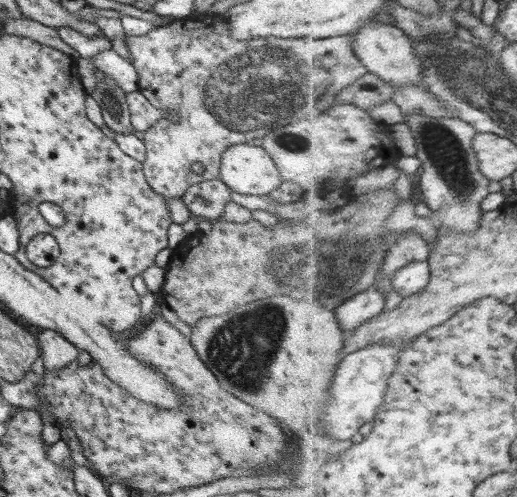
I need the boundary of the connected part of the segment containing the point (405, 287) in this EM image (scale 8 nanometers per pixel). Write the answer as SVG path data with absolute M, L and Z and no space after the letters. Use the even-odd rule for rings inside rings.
M415 261L396 274L393 287L404 298L424 291L432 281L431 263Z

